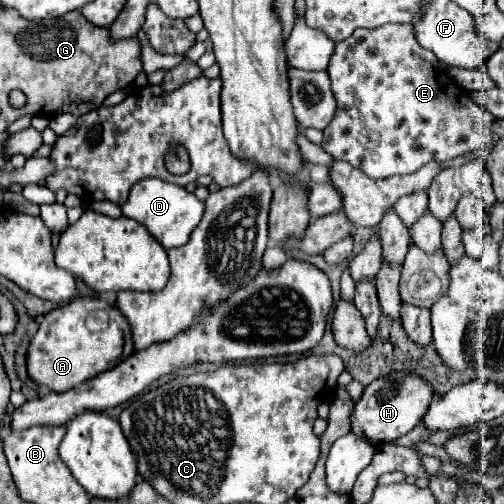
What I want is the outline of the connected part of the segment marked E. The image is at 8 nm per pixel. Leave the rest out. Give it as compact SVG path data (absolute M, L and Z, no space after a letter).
M384 24L374 30L356 30L350 38L336 44L328 74L336 98L336 114L324 128L322 148L332 158L346 160L370 178L412 174L430 160L446 162L476 152L492 140L492 114L472 102L472 96L444 72L444 64L432 52L416 46L410 24Z

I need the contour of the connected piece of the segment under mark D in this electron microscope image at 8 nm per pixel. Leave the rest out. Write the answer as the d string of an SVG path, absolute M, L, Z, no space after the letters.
M142 178L130 188L130 196L122 206L122 214L148 228L148 232L164 246L176 248L188 242L192 230L200 222L204 204L186 188L162 182L160 178Z

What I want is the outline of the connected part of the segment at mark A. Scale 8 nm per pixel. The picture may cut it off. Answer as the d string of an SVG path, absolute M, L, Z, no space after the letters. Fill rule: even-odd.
M74 298L68 304L54 308L44 316L38 332L30 342L28 348L30 378L40 386L50 388L52 392L66 392L86 382L88 378L94 378L100 372L112 370L120 362L124 344L128 340L124 324L128 324L128 320L122 316L122 312L100 298ZM96 310L104 310L108 314L108 326L98 332L88 328L88 318Z

